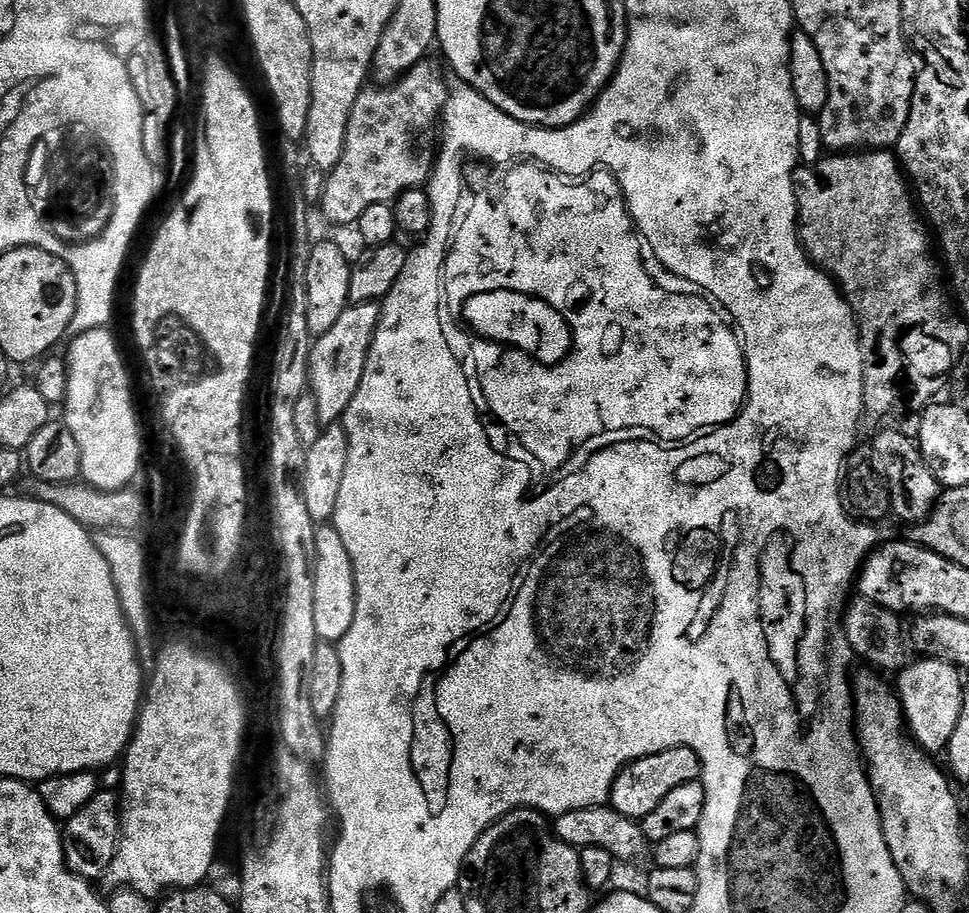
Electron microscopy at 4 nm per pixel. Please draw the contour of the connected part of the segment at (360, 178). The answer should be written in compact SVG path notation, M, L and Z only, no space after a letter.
M425 58L419 60L419 62L411 68L400 79L392 81L387 86L373 86L365 87L363 92L358 94L358 98L354 102L354 110L350 110L350 122L346 126L346 146L342 150L342 158L338 162L338 166L334 166L332 171L327 173L324 181L324 193L320 199L318 205L319 211L324 211L324 216L332 224L348 224L348 226L355 225L358 218L362 218L362 213L372 204L392 204L400 197L401 193L410 188L419 188L427 185L431 175L433 167L436 163L436 157L438 155L438 125L441 123L444 115L444 101L446 99L446 86L444 82L445 69L432 61L432 58Z

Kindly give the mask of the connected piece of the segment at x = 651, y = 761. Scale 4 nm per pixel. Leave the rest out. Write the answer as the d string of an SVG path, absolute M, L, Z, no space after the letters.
M663 748L658 754L650 754L625 763L612 784L610 806L618 814L639 822L662 802L662 798L666 798L666 794L670 794L670 790L675 790L686 782L700 780L701 776L700 759L698 754L694 754L694 750Z

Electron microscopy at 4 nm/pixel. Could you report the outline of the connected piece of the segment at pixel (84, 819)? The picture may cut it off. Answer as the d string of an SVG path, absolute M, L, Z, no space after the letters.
M101 790L89 804L82 806L74 818L66 821L64 836L64 860L72 872L83 876L89 882L107 877L110 866L120 849L120 839L124 833L124 810L119 791Z

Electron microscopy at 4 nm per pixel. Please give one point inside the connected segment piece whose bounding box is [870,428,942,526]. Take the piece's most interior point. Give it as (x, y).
(914, 489)

